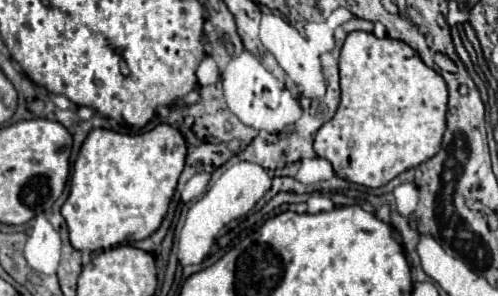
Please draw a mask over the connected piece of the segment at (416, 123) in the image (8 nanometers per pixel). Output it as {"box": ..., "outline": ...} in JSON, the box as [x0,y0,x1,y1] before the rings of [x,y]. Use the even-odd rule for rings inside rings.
{"box":[315,32,447,188],"outline":[[[351,32],[341,48],[339,70],[341,102],[337,114],[325,122],[315,136],[317,156],[329,160],[339,178],[367,188],[379,188],[397,174],[417,168],[439,152],[447,126],[447,84],[421,60],[421,56],[411,46],[391,38],[379,40],[369,32]]]}

